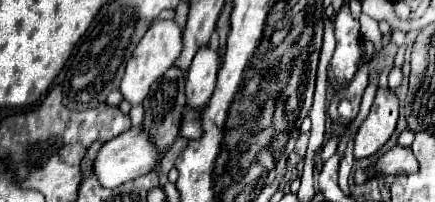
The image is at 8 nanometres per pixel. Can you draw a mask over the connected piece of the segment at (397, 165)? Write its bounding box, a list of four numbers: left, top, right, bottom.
[367,148,417,180]

